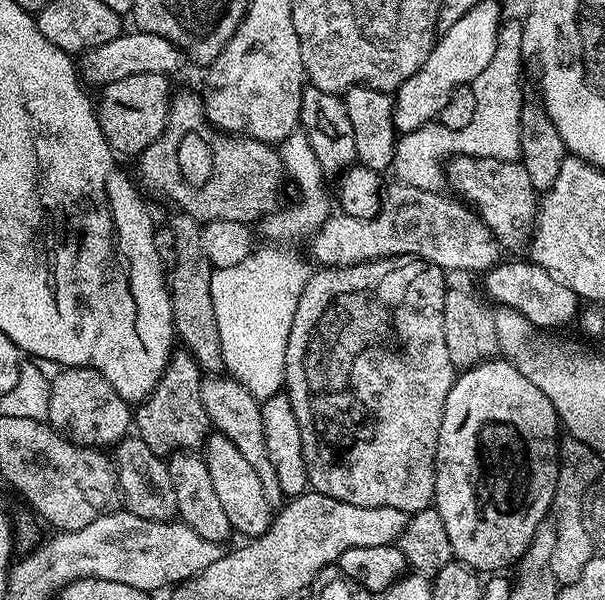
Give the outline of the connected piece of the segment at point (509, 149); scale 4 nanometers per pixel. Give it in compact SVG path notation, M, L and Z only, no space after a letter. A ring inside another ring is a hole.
M504 19L499 26L499 37L497 38L497 50L493 54L493 62L477 74L472 82L473 94L477 94L477 111L473 113L469 126L461 126L461 130L449 130L443 124L432 122L413 130L404 132L395 141L395 153L390 171L395 172L394 179L400 184L417 186L421 190L438 192L448 187L445 175L445 165L452 156L480 156L481 158L501 158L502 160L519 160L521 150L521 110L525 103L523 88L519 85L519 79L523 76L525 61L521 50L521 38L523 37L524 21Z

